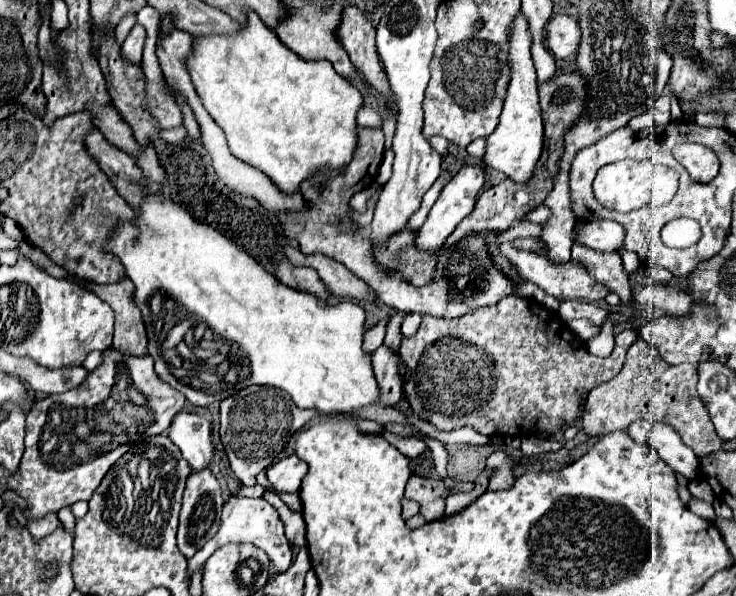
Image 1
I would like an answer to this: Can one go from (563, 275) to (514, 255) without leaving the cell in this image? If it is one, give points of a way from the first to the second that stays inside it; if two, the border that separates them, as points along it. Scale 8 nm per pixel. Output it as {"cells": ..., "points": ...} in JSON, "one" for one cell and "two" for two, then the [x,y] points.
{"cells":"one","points":[[548,273],[538,268]]}

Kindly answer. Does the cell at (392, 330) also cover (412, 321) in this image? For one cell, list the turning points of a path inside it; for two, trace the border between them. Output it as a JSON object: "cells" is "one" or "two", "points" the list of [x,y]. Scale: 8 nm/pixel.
{"cells":"two","points":[[402,337],[400,327],[403,323],[403,318],[405,318],[405,316],[409,316],[410,313]]}

